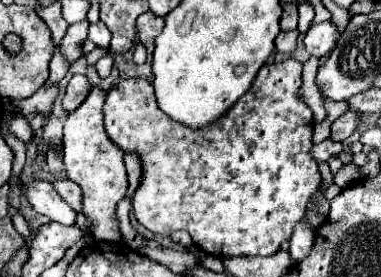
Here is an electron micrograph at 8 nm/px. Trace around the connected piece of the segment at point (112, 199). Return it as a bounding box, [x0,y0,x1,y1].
[64,86,128,242]

